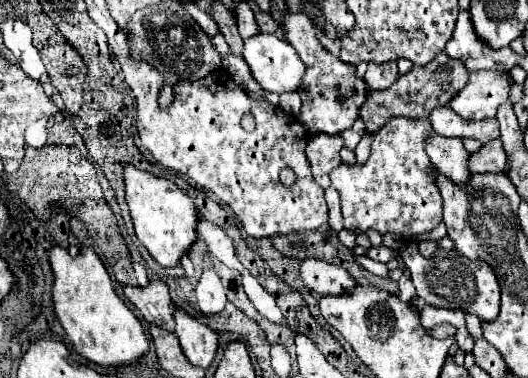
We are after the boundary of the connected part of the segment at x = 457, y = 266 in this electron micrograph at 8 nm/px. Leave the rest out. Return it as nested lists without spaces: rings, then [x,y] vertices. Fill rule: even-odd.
[[[417,242],[403,244],[399,254],[411,272],[411,280],[417,288],[417,296],[435,308],[449,308],[449,310],[463,310],[469,314],[479,316],[483,322],[493,322],[499,316],[499,284],[491,266],[479,262],[471,262],[455,250],[437,250],[433,258],[423,258],[419,254]]]

